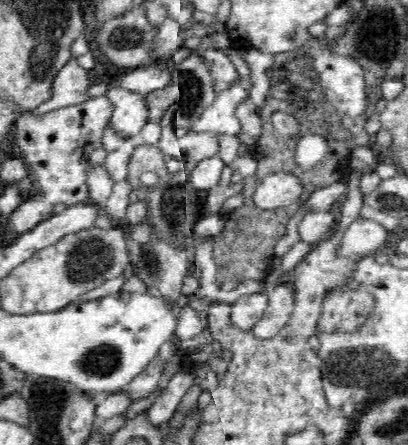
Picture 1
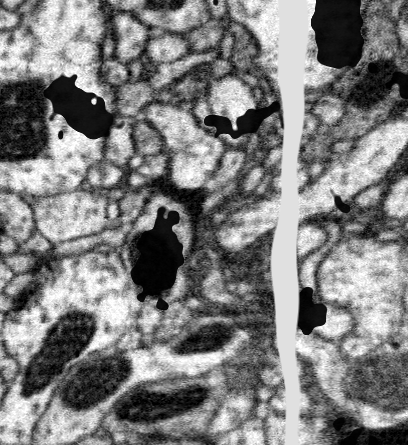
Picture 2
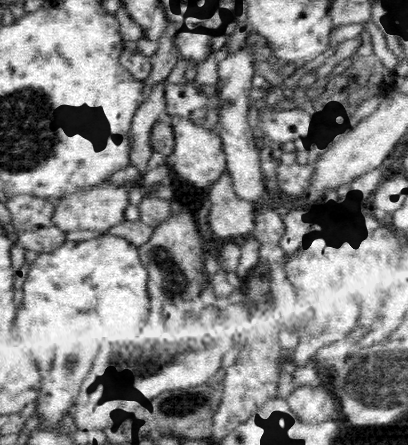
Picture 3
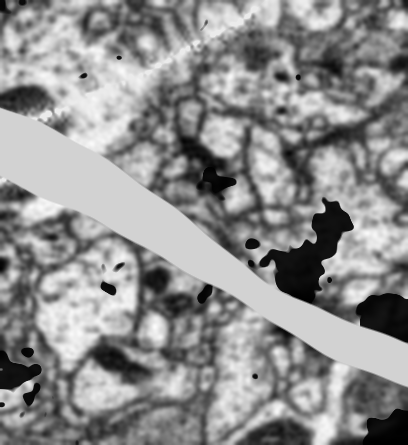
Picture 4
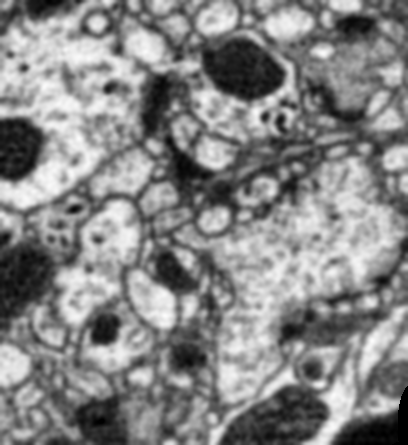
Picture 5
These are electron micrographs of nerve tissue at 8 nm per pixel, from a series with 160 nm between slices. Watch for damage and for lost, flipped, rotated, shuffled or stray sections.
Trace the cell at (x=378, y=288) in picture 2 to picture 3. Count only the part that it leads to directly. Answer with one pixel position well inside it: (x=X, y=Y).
(x=338, y=265)

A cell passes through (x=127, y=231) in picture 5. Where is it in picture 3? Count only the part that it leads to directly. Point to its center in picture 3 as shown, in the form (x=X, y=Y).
(x=82, y=296)

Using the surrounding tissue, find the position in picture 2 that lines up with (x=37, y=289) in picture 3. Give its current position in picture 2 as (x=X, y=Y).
(x=36, y=287)

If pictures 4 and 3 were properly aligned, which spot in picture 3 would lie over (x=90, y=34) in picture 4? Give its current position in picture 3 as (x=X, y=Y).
(x=82, y=44)

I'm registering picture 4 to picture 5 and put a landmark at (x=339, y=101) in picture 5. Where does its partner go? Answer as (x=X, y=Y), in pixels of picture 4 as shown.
(x=351, y=83)

